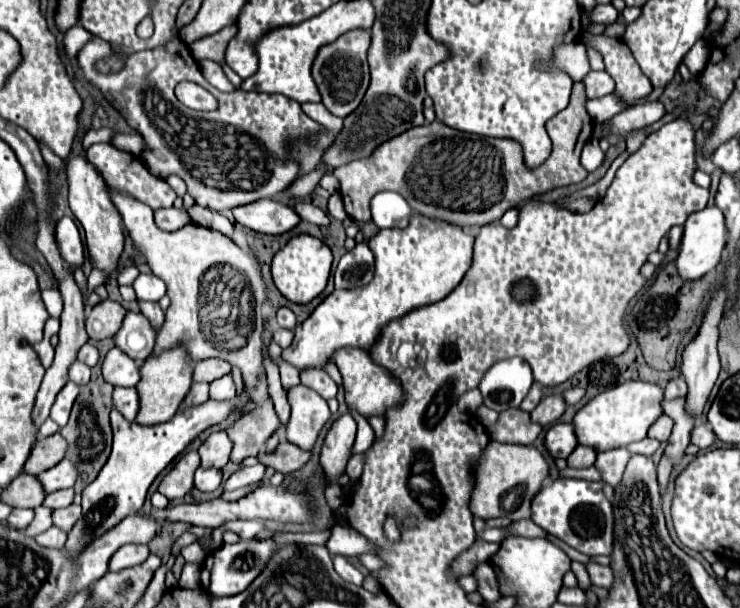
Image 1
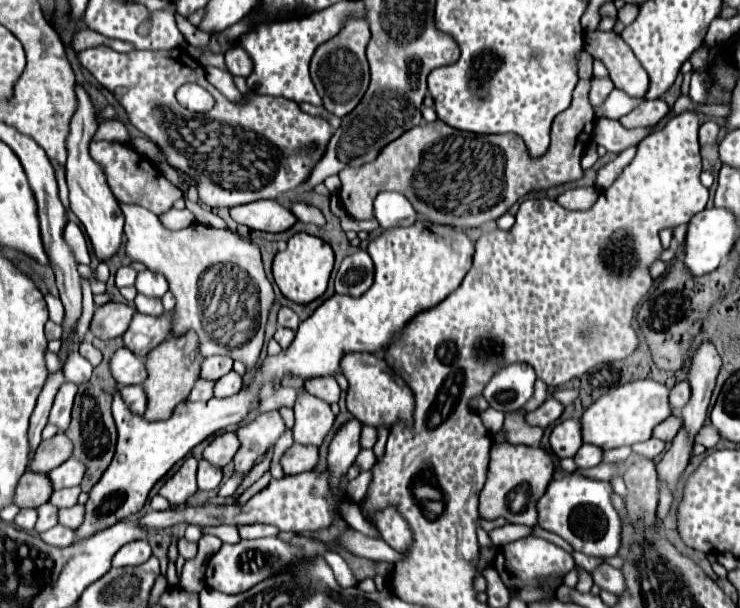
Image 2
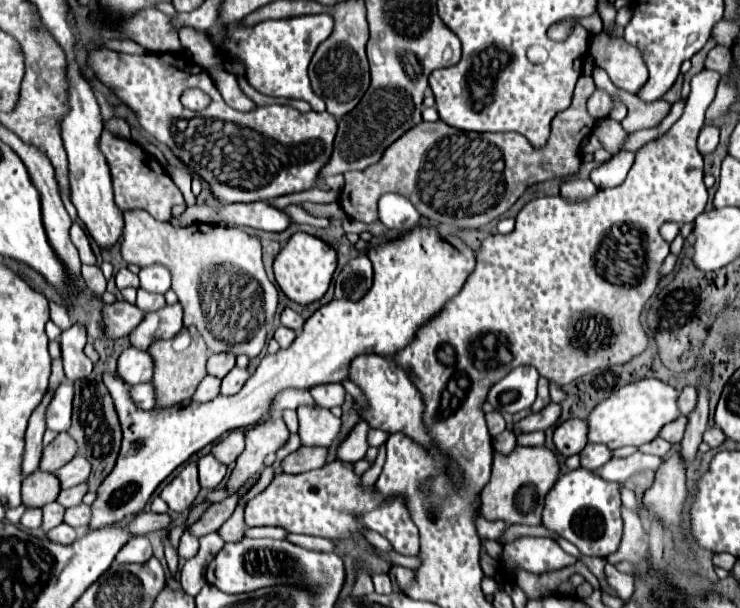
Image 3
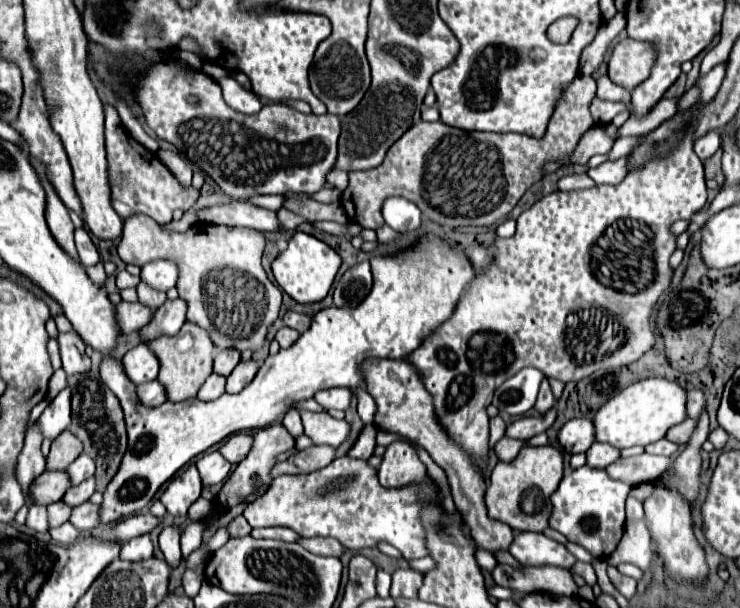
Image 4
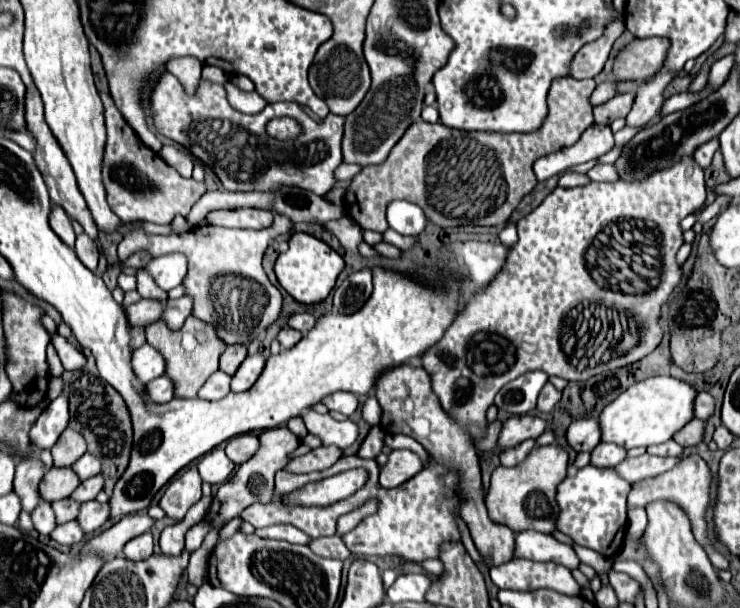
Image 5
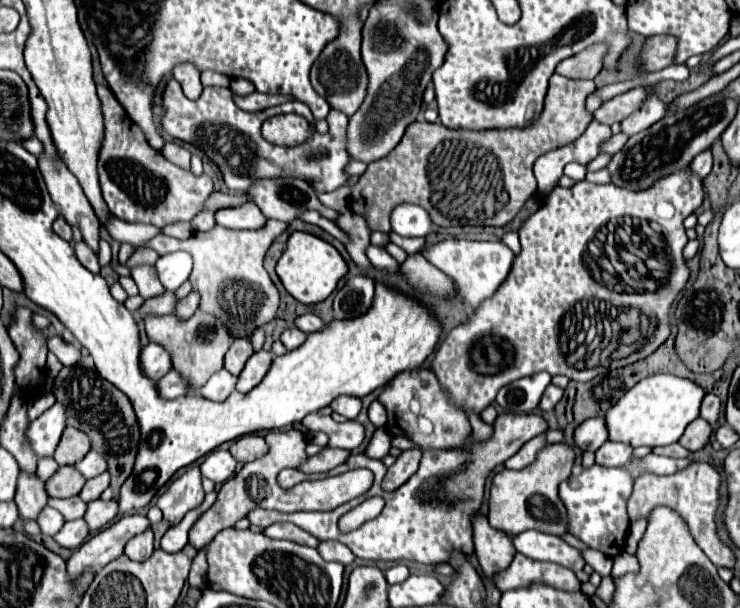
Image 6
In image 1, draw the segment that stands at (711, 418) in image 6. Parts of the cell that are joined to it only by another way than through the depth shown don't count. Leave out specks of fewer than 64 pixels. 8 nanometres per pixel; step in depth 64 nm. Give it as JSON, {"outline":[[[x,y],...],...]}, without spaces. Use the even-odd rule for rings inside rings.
{"outline":[[[680,376],[680,378],[674,378],[674,380],[670,380],[670,382],[668,382],[668,386],[666,386],[666,390],[664,390],[664,394],[666,394],[666,400],[686,398],[686,394],[688,394],[688,388],[686,388],[686,382],[684,382],[684,378]]]}

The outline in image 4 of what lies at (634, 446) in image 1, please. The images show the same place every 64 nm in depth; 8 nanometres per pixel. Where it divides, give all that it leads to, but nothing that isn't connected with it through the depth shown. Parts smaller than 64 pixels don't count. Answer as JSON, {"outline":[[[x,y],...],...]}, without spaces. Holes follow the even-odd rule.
{"outline":[[[658,440],[656,444],[646,446],[648,454],[660,454],[660,456],[674,456],[678,452],[678,444],[670,442],[670,440]]]}

